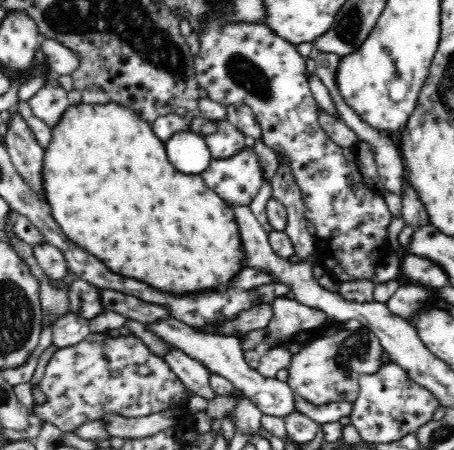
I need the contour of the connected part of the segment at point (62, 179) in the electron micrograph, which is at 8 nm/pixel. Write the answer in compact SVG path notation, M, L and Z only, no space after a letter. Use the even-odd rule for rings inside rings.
M110 101L106 104L86 104L78 103L70 105L60 117L58 124L51 128L51 139L48 148L45 148L42 167L42 186L44 186L45 202L49 204L51 216L62 228L65 235L80 248L84 248L90 254L98 256L112 272L132 276L136 280L148 282L150 286L164 290L164 292L174 292L176 294L188 294L188 292L198 292L204 288L220 288L220 286L230 286L231 280L243 268L244 251L242 251L242 239L238 229L235 215L230 206L216 192L208 188L201 175L190 175L176 170L176 167L168 161L166 145L160 137L154 134L148 121L142 120L132 109Z

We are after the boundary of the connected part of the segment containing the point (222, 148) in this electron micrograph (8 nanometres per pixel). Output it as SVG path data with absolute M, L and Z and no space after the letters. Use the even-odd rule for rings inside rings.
M190 116L190 128L206 141L214 159L234 156L250 142L248 137L227 119L209 121L202 116Z

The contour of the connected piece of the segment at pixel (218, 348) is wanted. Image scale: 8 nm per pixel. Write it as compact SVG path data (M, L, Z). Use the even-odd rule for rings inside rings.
M173 317L154 322L154 324L148 324L146 329L165 343L175 346L190 358L203 364L212 374L223 376L226 380L229 380L237 388L238 393L249 398L250 402L253 402L262 411L263 415L282 419L297 411L294 400L295 394L287 381L262 376L244 361L244 350L241 347L240 338L234 335L220 336L197 332L193 327Z

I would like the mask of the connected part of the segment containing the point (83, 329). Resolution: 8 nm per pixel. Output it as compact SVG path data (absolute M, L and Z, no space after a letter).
M69 312L53 324L52 344L66 348L78 344L91 334L89 320Z

